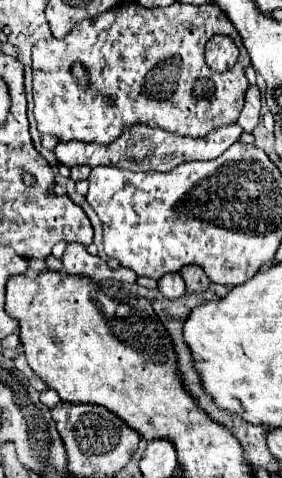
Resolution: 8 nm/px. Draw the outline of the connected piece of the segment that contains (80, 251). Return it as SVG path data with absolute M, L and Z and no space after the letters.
M69 243L65 253L63 253L63 267L65 273L69 275L83 275L91 277L93 281L103 281L103 279L121 279L123 273L113 271L107 267L103 259L97 255L91 255L85 245L79 243Z

